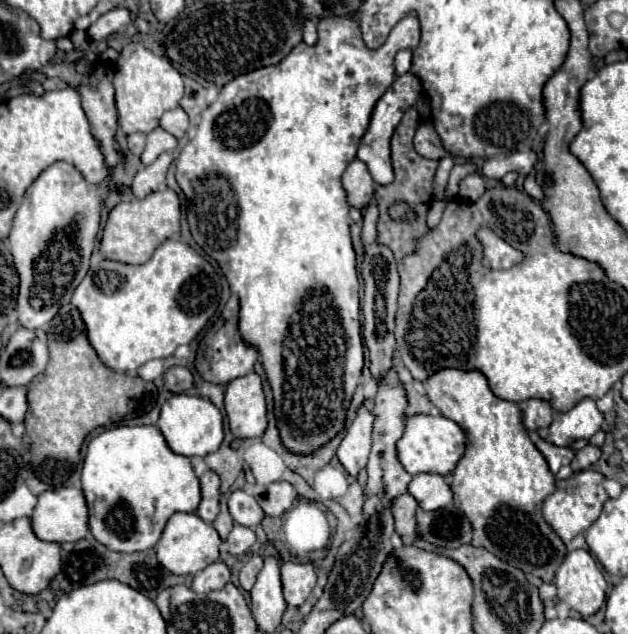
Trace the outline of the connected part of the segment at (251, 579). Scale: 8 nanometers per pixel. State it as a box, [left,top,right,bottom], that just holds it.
[240,556,262,590]

